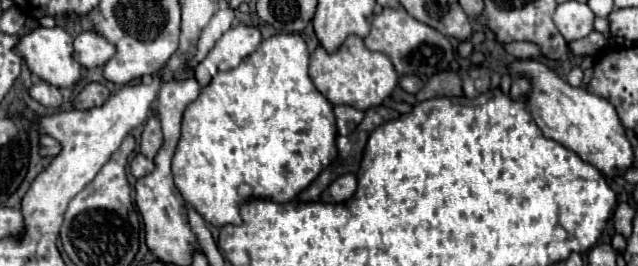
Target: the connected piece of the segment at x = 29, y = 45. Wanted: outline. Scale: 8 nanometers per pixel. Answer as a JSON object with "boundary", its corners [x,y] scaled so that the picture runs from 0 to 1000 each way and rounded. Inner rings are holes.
{"boundary":[[[60,102],[50,124],[31,139],[31,162],[25,192],[38,214],[44,259],[66,305],[85,320],[85,327],[116,327],[116,312],[125,297],[129,252],[116,222],[116,147],[97,109],[97,102]]]}

